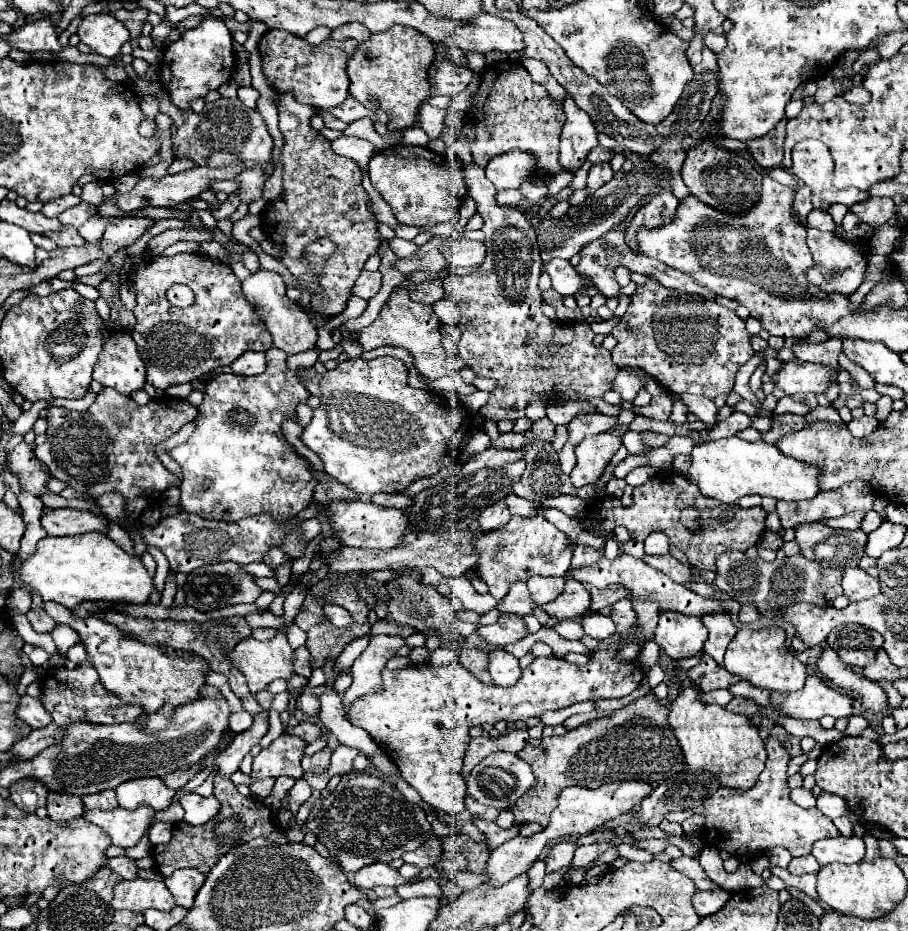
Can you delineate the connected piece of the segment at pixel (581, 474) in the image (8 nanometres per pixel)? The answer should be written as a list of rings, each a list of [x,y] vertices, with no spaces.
[[[598,433],[576,445],[576,467],[570,473],[574,487],[596,483],[620,445],[620,439],[612,433]]]

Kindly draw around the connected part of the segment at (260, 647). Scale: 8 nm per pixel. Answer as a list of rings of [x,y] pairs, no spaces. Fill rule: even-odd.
[[[278,631],[268,641],[256,641],[254,637],[240,641],[230,659],[246,675],[252,695],[266,689],[274,679],[290,679],[294,675],[294,649],[284,631]]]

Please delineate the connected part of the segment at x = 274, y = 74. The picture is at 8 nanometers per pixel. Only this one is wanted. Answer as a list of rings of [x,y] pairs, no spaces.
[[[270,29],[262,35],[258,43],[258,51],[262,57],[264,75],[282,93],[294,93],[300,103],[312,105],[316,109],[330,109],[342,105],[348,97],[348,75],[346,61],[352,57],[356,49],[354,39],[334,41],[326,39],[320,45],[310,45],[306,39],[286,33],[282,29]]]

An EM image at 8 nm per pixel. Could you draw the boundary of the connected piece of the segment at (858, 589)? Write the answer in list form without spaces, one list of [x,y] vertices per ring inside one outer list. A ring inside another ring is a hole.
[[[846,569],[844,579],[842,579],[842,589],[844,597],[850,601],[860,601],[860,599],[870,599],[880,593],[880,581],[872,575],[868,575],[864,569]]]

